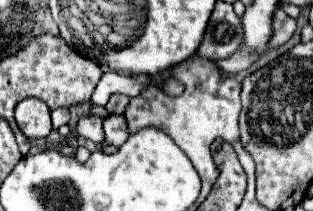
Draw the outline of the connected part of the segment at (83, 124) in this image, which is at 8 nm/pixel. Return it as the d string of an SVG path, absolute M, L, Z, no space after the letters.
M85 116L79 120L77 124L77 134L87 138L87 140L93 140L97 144L101 144L105 140L105 134L103 134L103 120L99 116Z

